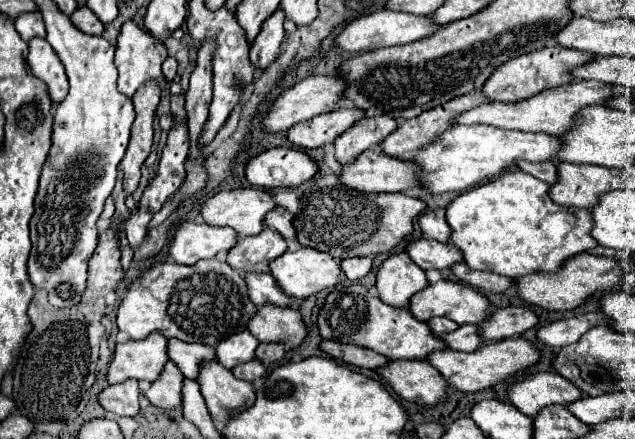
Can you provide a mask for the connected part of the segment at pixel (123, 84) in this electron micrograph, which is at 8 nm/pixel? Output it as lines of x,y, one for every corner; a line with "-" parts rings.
128,20
122,28
120,28
120,34
116,38
116,68
120,72
120,78
118,78
118,90
126,96
134,96
134,92
150,78
158,80
160,86
166,84
164,80
164,74
162,74
162,62
166,60
168,56
168,50
164,44
158,44
148,32
144,32
134,20

